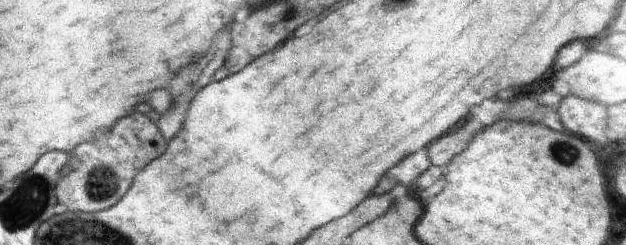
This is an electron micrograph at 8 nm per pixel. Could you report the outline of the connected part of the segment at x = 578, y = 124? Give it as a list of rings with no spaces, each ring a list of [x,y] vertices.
[[[564,96],[558,108],[560,122],[568,132],[588,136],[596,144],[606,142],[606,108],[595,101],[582,100],[576,96]]]

